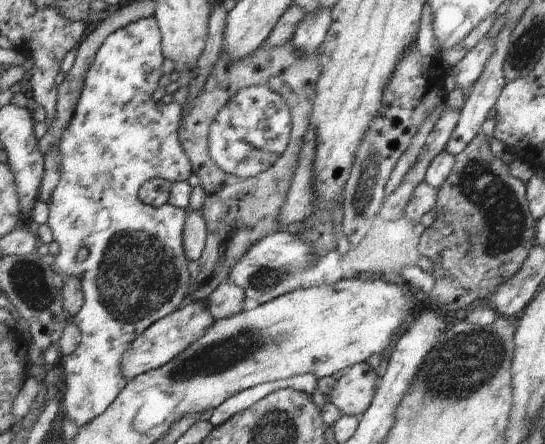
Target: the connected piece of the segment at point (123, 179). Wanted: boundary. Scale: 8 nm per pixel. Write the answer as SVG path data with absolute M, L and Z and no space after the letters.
M155 16L139 19L121 27L113 34L110 34L103 44L97 50L95 58L85 74L84 87L81 91L81 96L75 105L73 116L67 125L67 128L62 132L60 141L58 142L58 151L60 152L61 161L61 176L57 186L52 192L52 197L49 208L48 223L52 230L54 240L59 245L59 252L51 261L53 270L59 278L61 276L75 277L79 280L82 286L82 295L84 301L82 307L78 310L75 319L76 325L80 330L80 345L71 356L62 357L60 367L62 370L62 395L61 395L61 409L59 410L59 418L64 418L67 414L73 422L76 422L78 428L99 416L125 388L125 385L130 381L124 376L121 366L121 357L126 353L132 340L139 336L145 329L148 329L153 323L156 323L165 315L171 314L179 310L184 304L186 297L186 290L191 284L192 278L187 270L189 260L184 253L184 226L186 219L186 212L173 206L151 207L139 200L138 190L152 178L162 178L176 183L177 181L187 181L192 173L192 166L190 158L181 146L178 137L178 123L182 118L181 112L177 111L179 100L177 99L172 106L161 107L160 102L153 100L153 92L159 86L159 78L163 75L161 68L165 62L164 54L162 53L162 36L161 31Z

